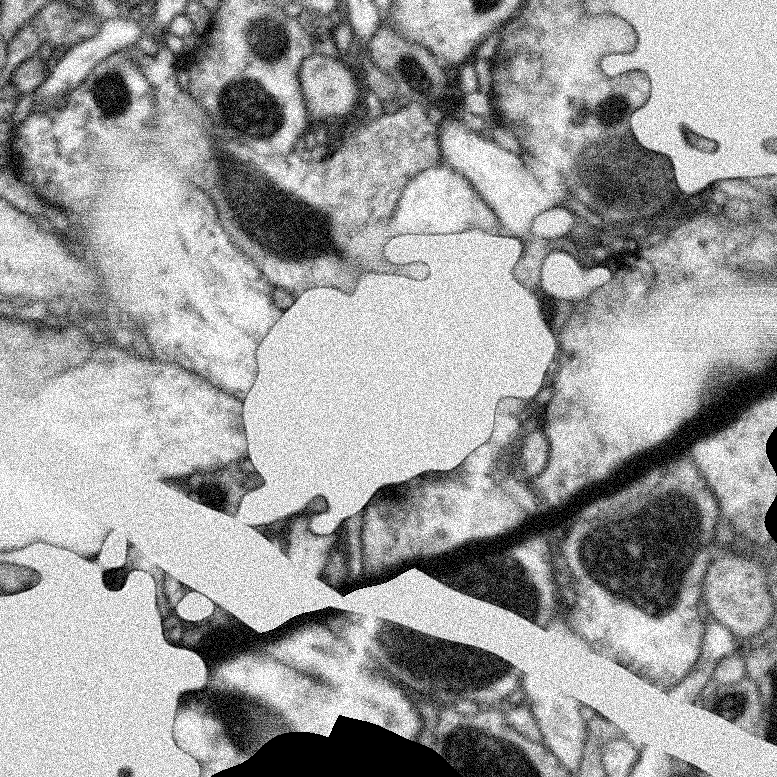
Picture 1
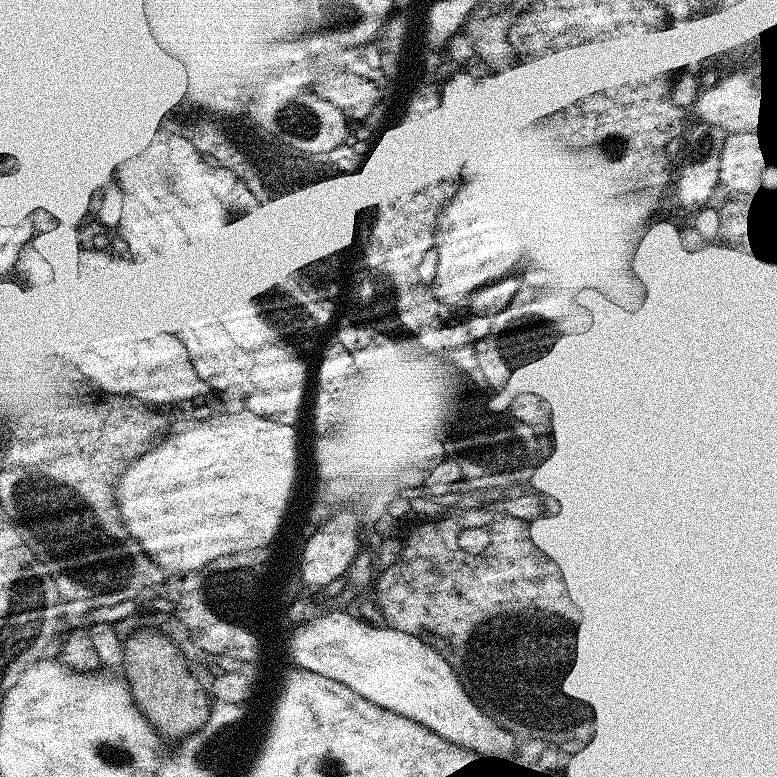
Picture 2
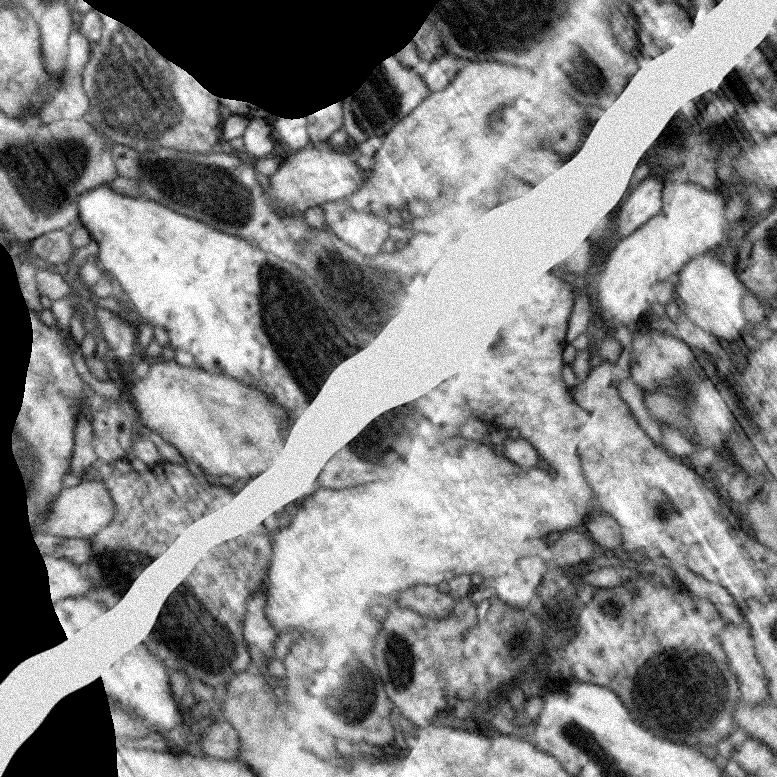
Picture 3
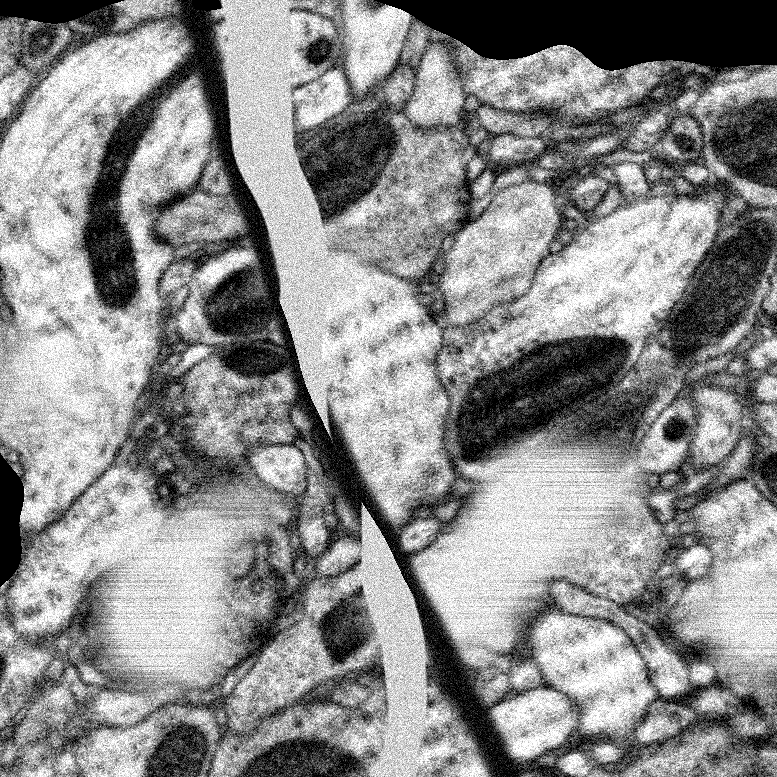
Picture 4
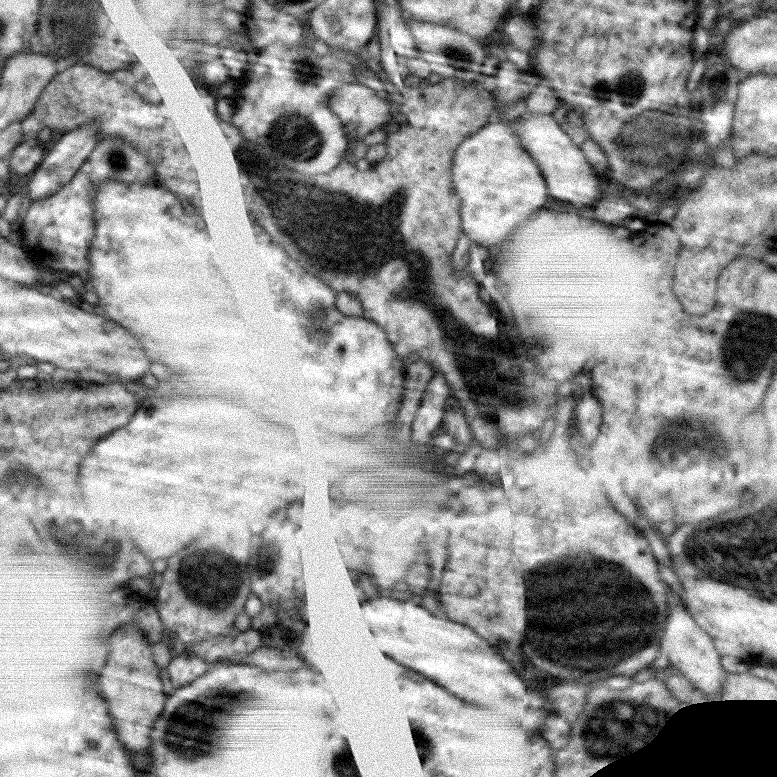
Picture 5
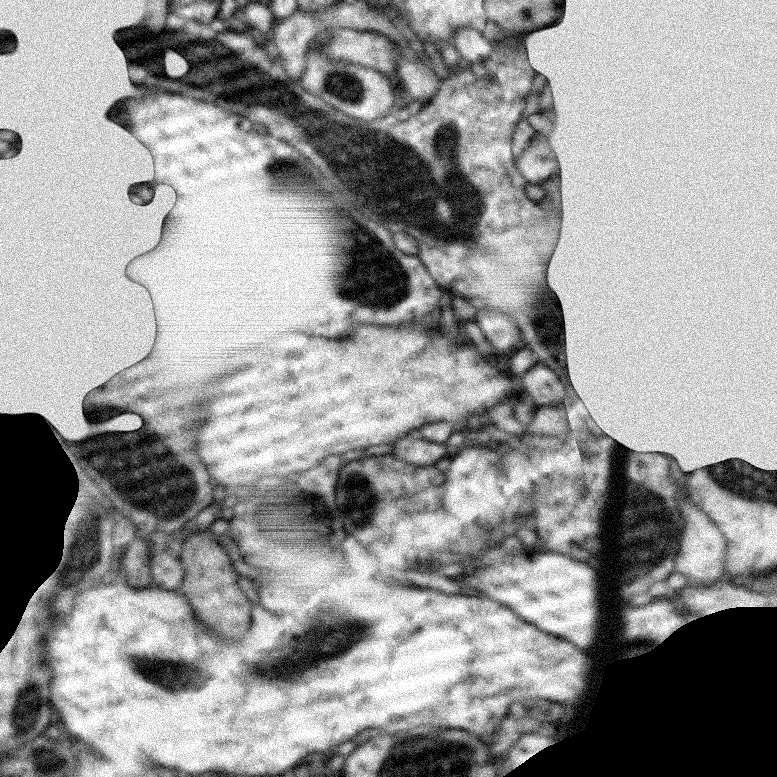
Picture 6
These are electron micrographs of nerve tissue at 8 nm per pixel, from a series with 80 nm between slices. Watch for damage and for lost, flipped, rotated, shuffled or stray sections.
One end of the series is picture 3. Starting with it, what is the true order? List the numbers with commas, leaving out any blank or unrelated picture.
3, 4, 6, 2, 5, 1

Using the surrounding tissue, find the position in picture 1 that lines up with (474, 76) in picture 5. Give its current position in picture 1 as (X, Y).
(441, 107)

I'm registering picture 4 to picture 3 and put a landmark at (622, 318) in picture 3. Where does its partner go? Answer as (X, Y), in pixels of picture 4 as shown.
(556, 648)

